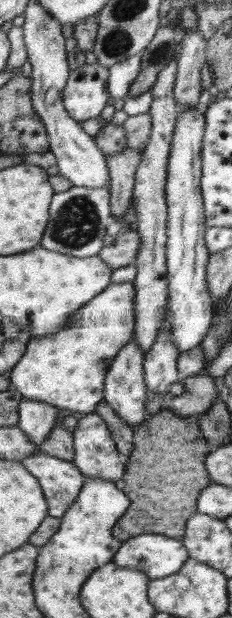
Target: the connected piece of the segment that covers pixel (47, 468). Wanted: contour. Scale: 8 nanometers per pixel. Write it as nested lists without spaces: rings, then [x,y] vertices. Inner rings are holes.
[[[36,452],[20,463],[38,479],[50,506],[50,515],[61,518],[66,514],[86,482],[86,476],[80,472],[80,468],[73,461],[42,452]]]

